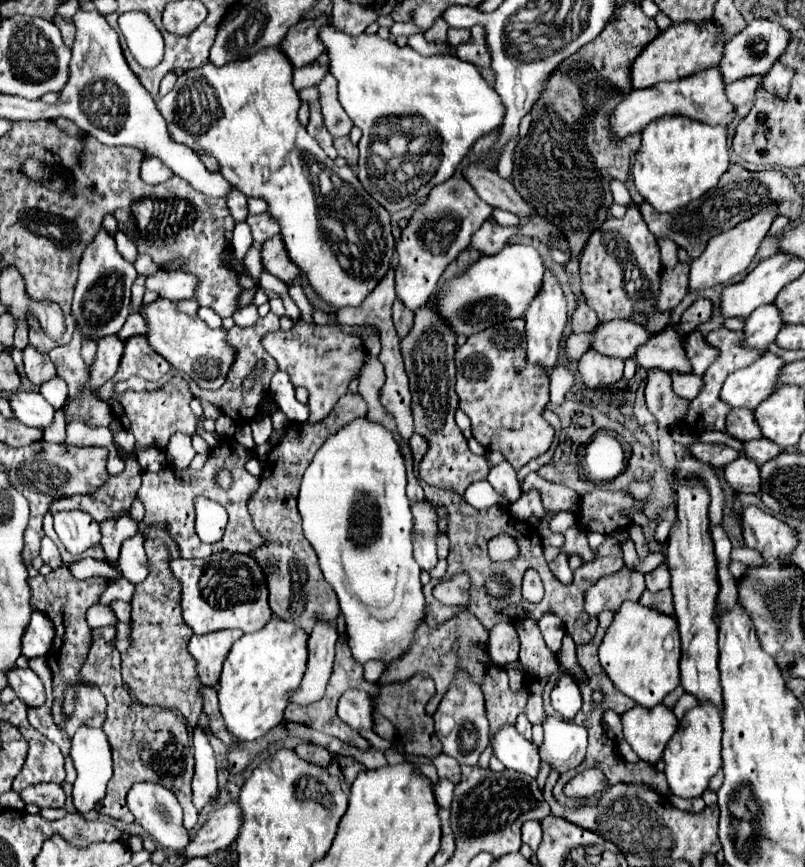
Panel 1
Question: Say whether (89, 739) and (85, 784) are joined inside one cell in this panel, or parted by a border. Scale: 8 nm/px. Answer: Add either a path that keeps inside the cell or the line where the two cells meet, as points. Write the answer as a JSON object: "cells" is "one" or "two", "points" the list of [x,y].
{"cells":"one","points":[[91,762]]}

